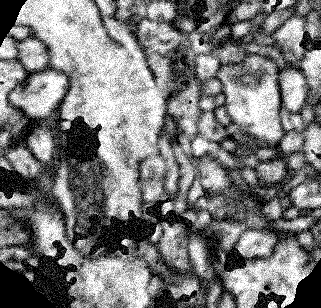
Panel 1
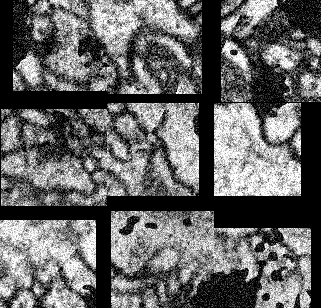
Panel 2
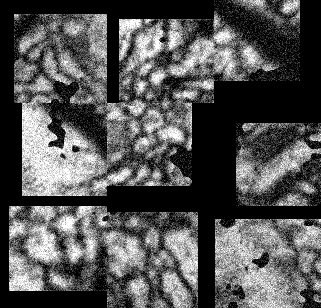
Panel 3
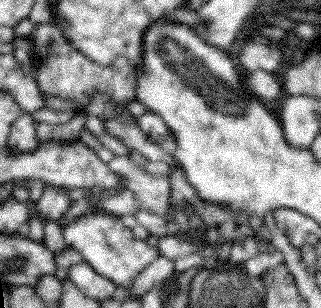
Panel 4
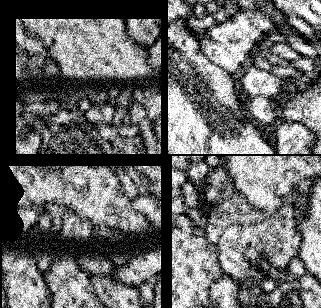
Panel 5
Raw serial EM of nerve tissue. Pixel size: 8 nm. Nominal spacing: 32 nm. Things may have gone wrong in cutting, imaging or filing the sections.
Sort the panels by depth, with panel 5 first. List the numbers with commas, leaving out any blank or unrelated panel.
5, 4, 2, 1, 3

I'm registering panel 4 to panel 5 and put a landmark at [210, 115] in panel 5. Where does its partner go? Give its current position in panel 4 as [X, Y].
[211, 95]

